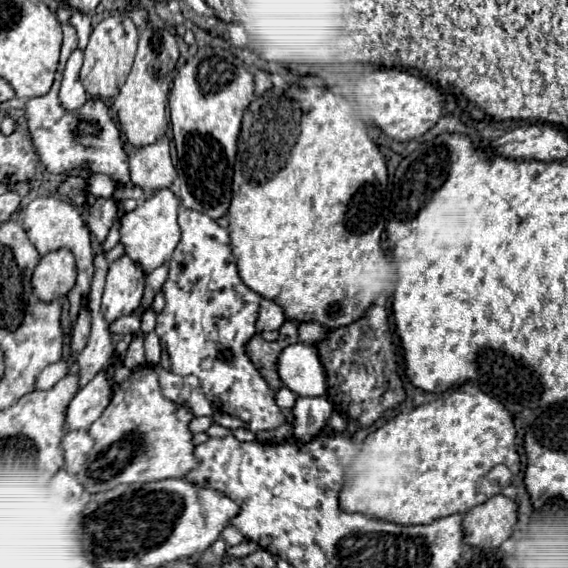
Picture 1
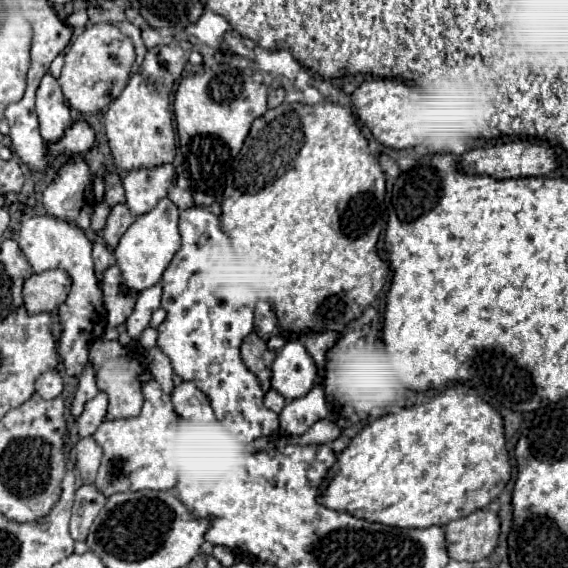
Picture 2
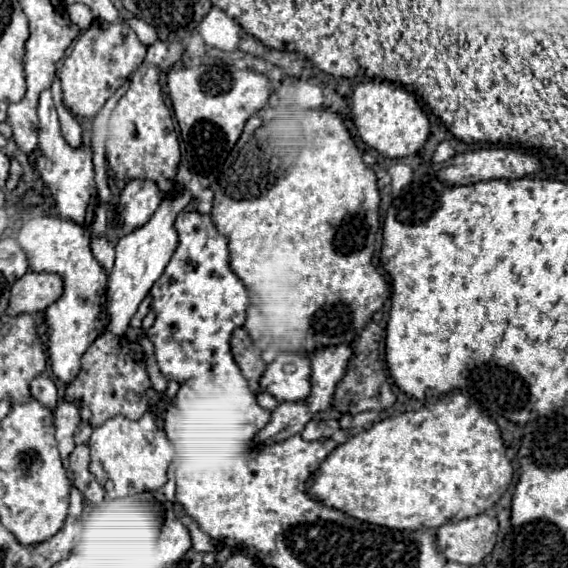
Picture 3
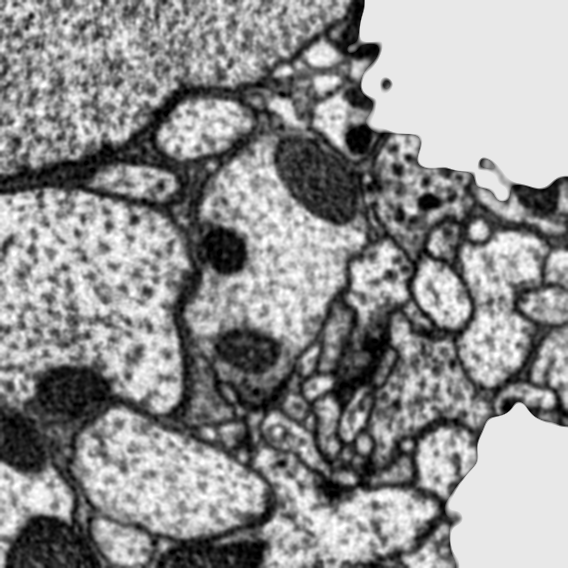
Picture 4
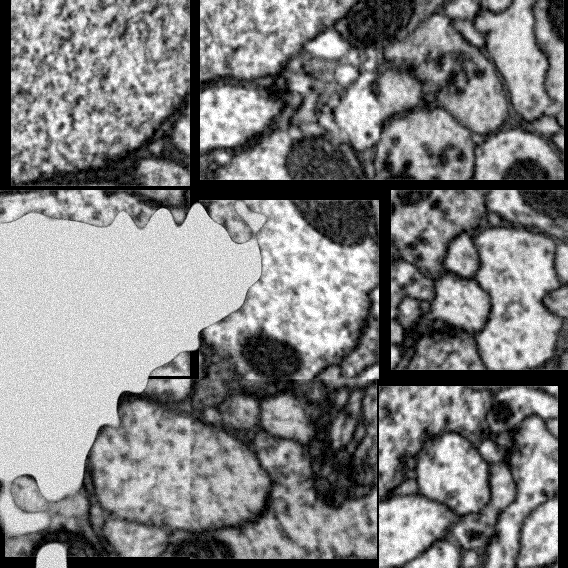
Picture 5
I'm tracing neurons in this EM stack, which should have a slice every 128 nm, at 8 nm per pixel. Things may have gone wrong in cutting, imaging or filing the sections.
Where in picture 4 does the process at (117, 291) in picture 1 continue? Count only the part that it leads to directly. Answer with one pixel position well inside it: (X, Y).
(478, 231)

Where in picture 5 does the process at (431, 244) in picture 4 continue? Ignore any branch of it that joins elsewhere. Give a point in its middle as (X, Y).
(463, 259)

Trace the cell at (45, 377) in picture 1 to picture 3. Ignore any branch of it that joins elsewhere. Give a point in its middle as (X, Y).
(43, 389)

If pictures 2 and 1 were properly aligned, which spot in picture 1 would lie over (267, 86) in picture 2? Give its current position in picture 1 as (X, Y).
(251, 74)

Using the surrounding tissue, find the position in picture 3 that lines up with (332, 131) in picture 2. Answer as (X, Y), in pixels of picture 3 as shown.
(334, 131)

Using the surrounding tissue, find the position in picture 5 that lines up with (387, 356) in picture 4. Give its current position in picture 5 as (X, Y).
(405, 353)

